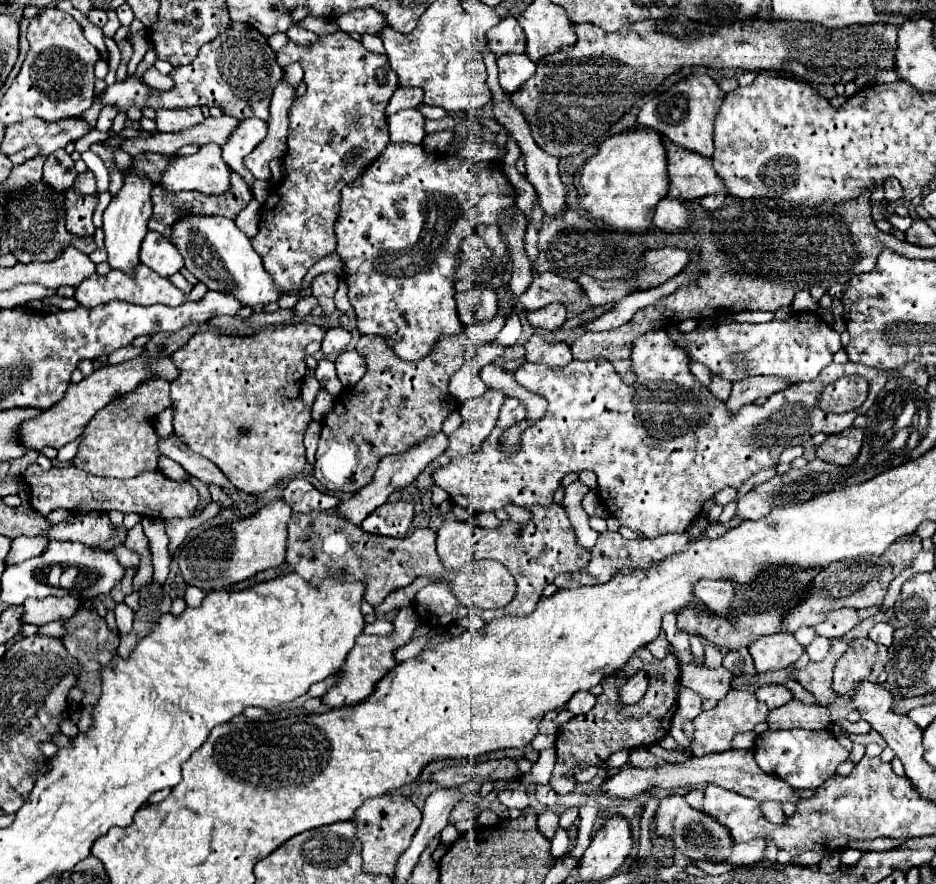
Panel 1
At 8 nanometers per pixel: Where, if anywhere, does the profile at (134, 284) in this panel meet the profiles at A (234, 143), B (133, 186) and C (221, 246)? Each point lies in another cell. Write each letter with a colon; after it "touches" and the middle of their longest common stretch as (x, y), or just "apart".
A: apart
B: touches (127, 272)
C: touches (204, 284)

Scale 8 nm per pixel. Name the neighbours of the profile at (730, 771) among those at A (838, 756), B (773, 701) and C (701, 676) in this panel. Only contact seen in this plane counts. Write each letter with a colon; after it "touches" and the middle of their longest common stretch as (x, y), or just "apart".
A: touches (771, 773)
B: apart
C: apart

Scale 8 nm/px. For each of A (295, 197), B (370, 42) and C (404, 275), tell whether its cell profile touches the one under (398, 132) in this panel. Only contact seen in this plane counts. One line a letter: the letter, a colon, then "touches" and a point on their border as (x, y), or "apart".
A: touches (387, 130)
B: apart
C: touches (406, 142)

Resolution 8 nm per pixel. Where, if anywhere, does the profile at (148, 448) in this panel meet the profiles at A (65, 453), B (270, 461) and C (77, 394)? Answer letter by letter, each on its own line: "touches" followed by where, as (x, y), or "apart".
A: touches (77, 447)
B: touches (169, 394)
C: touches (122, 397)

